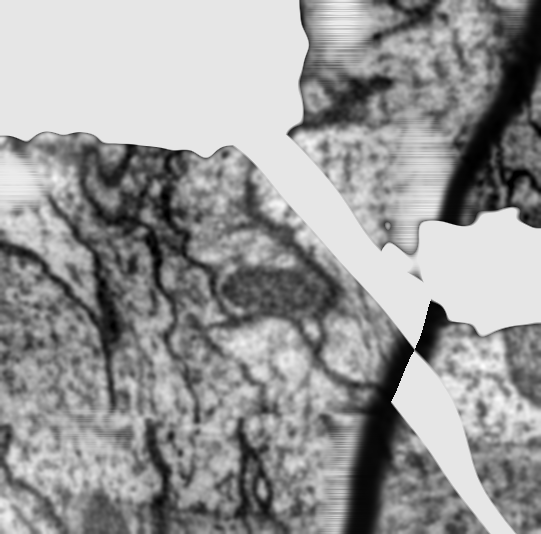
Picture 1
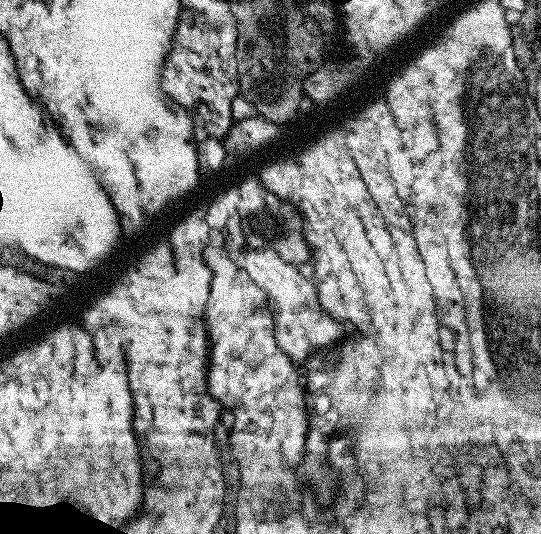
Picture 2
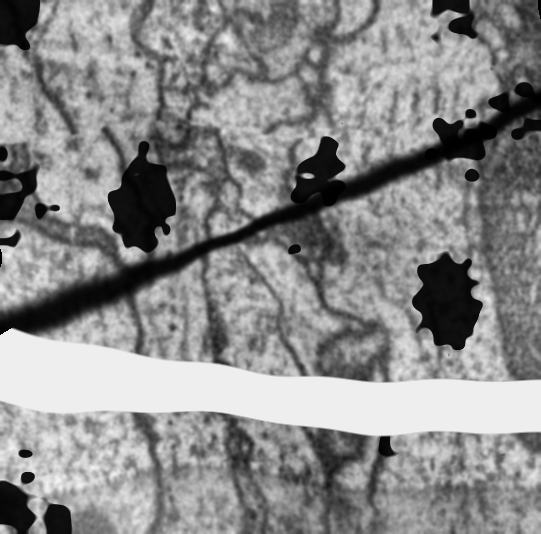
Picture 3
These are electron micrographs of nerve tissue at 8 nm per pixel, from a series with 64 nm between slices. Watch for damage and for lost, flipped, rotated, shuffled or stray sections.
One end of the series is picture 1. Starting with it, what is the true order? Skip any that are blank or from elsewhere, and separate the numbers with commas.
1, 3, 2

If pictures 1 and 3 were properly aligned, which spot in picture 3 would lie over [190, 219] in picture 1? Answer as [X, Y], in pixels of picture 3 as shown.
[248, 172]

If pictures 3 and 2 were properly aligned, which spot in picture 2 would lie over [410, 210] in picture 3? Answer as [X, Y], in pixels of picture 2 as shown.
[390, 213]

